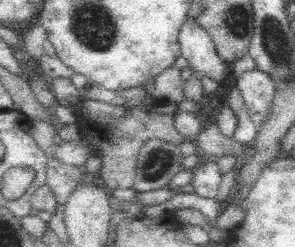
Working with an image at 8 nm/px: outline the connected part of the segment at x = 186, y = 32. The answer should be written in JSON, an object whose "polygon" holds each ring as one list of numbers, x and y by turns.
{"polygon":[[187,16,187,20,181,24,181,56,189,60,195,74,209,74,217,82,225,80,223,70,229,70,229,64,219,58,211,34,201,28,197,18]]}

